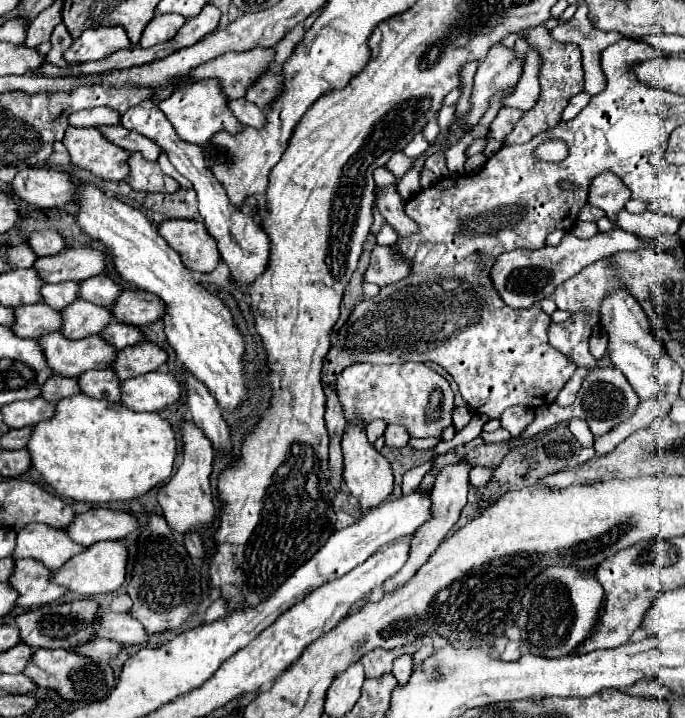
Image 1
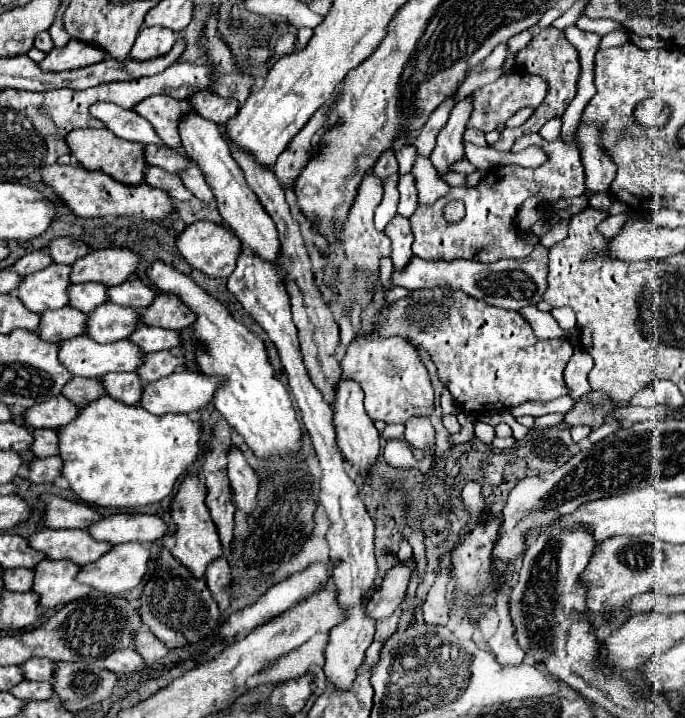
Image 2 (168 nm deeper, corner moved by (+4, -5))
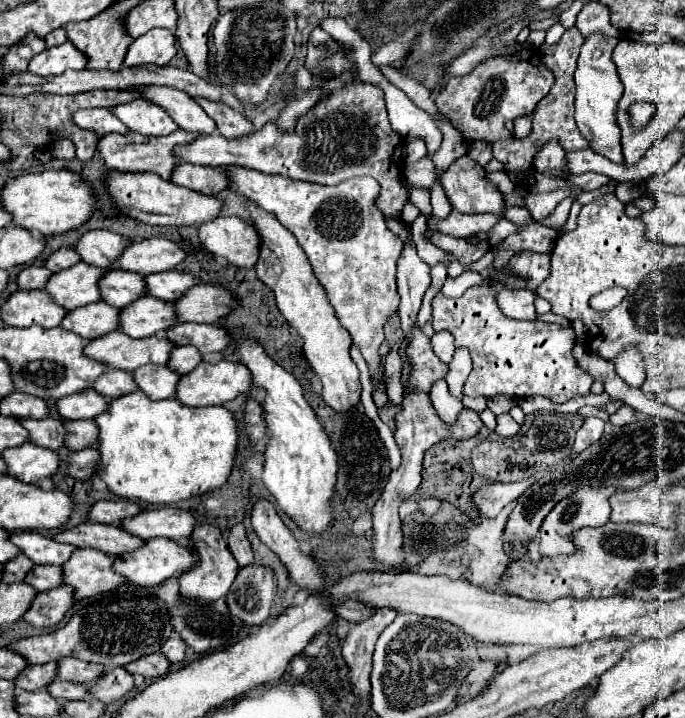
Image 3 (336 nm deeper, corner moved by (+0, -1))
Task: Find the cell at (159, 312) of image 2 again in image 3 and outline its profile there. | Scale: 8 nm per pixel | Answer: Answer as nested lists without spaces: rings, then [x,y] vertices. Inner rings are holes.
[[[197,285],[185,293],[177,303],[179,321],[191,323],[215,323],[221,317],[229,315],[237,301],[231,291],[215,285]]]

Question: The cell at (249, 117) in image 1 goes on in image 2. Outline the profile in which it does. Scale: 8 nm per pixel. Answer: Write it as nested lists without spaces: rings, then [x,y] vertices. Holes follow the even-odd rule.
[[[199,91],[197,95],[193,95],[189,99],[191,99],[191,103],[195,105],[195,109],[201,117],[211,119],[217,125],[225,125],[225,121],[233,119],[239,113],[239,107],[241,107],[237,101],[219,97],[219,95],[209,93],[209,91]]]

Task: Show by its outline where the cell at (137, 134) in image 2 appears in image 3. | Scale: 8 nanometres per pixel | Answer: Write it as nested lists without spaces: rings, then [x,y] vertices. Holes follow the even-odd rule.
[[[81,109],[73,113],[71,121],[81,129],[93,131],[97,137],[107,133],[129,133],[129,129],[125,129],[125,125],[111,115],[111,109]]]

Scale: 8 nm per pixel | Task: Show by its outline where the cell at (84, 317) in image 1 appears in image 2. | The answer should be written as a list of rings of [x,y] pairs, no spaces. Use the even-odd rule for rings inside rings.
[[[103,303],[93,313],[87,313],[85,335],[97,343],[113,343],[125,339],[139,325],[139,311],[113,303]]]

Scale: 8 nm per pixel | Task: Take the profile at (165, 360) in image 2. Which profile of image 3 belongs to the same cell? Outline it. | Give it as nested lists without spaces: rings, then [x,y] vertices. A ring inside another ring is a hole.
[[[193,345],[175,347],[171,353],[169,367],[177,369],[177,373],[191,373],[201,361],[203,361],[203,355],[199,353],[197,347],[193,347]]]

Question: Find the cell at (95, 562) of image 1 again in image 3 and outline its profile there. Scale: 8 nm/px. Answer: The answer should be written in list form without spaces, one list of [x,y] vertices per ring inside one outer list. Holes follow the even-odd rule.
[[[155,537],[155,539],[149,539],[141,549],[137,549],[137,551],[133,551],[133,553],[125,553],[125,555],[115,557],[113,569],[115,569],[117,573],[125,575],[125,579],[127,579],[129,583],[149,587],[149,585],[159,585],[159,583],[167,581],[169,577],[183,575],[185,571],[193,569],[195,565],[197,565],[197,553],[195,553],[191,547],[183,547],[183,545],[175,543],[173,539]]]

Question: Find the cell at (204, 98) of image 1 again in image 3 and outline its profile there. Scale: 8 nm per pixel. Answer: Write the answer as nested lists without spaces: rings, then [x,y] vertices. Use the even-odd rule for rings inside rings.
[[[135,99],[123,105],[115,105],[113,115],[119,121],[123,121],[129,127],[129,131],[141,135],[157,137],[157,135],[169,135],[177,129],[175,121],[163,109],[157,109],[157,105],[145,99]]]

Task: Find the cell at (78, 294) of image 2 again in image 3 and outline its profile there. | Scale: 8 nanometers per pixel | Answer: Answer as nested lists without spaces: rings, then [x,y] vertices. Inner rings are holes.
[[[107,271],[101,279],[101,295],[113,307],[127,307],[145,295],[145,277],[133,271]]]

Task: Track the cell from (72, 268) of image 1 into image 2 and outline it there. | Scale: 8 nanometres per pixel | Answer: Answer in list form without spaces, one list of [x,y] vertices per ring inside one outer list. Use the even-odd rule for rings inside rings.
[[[129,249],[89,251],[71,265],[71,283],[101,283],[113,287],[123,283],[135,269],[139,257]]]

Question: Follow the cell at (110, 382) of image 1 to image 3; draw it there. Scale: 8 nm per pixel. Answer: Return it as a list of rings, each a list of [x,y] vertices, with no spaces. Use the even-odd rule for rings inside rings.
[[[145,365],[141,369],[135,369],[133,377],[137,377],[139,389],[151,399],[173,397],[177,391],[177,383],[181,381],[181,375],[167,365],[163,365],[163,369],[159,365]]]

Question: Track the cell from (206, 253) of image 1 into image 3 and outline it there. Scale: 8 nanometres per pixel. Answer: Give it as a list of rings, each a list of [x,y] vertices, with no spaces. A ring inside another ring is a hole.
[[[217,217],[203,223],[199,239],[209,253],[225,257],[231,265],[255,267],[259,259],[261,235],[241,217]]]

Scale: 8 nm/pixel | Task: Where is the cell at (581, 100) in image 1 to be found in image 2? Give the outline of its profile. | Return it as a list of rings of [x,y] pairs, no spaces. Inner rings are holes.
[[[553,119],[553,121],[547,121],[547,125],[539,131],[541,137],[545,137],[547,141],[551,139],[557,139],[561,133],[561,119]]]

